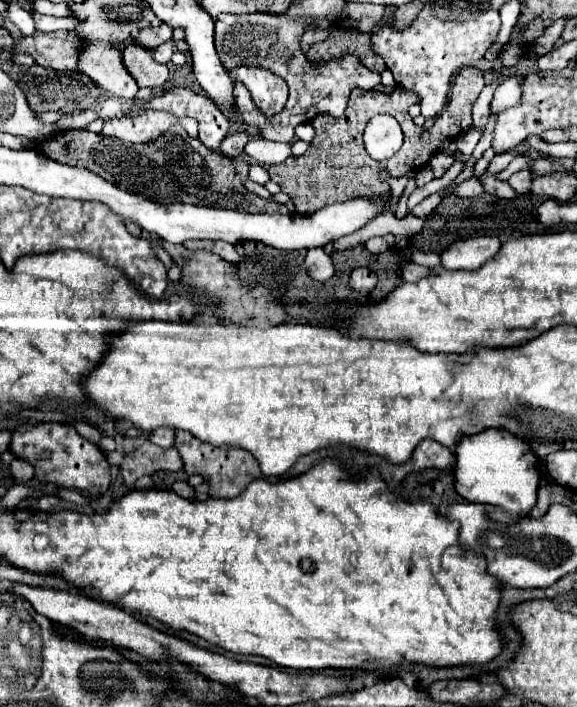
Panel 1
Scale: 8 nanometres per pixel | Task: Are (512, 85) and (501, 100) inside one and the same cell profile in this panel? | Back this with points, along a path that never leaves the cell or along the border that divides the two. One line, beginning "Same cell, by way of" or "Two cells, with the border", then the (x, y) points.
Same cell, by way of (508, 93)

